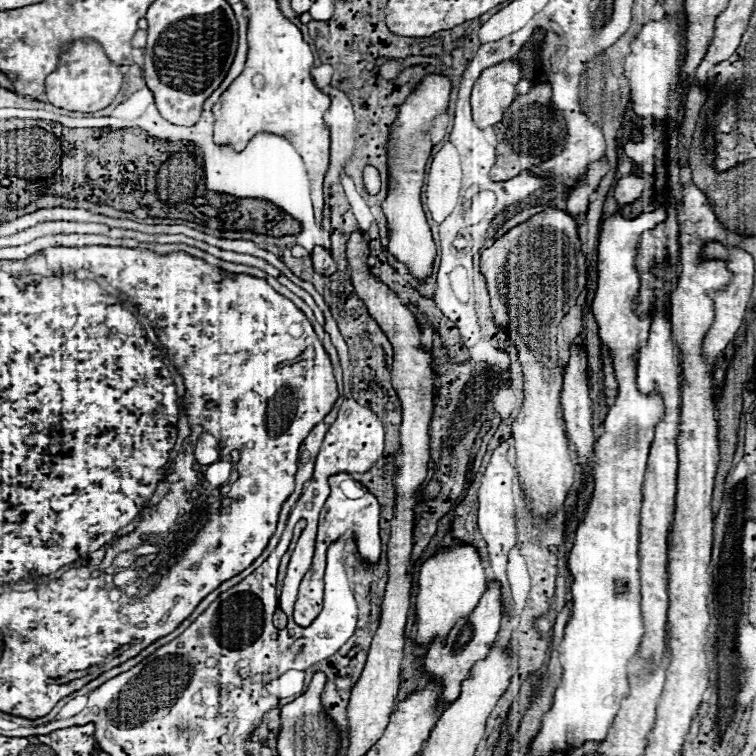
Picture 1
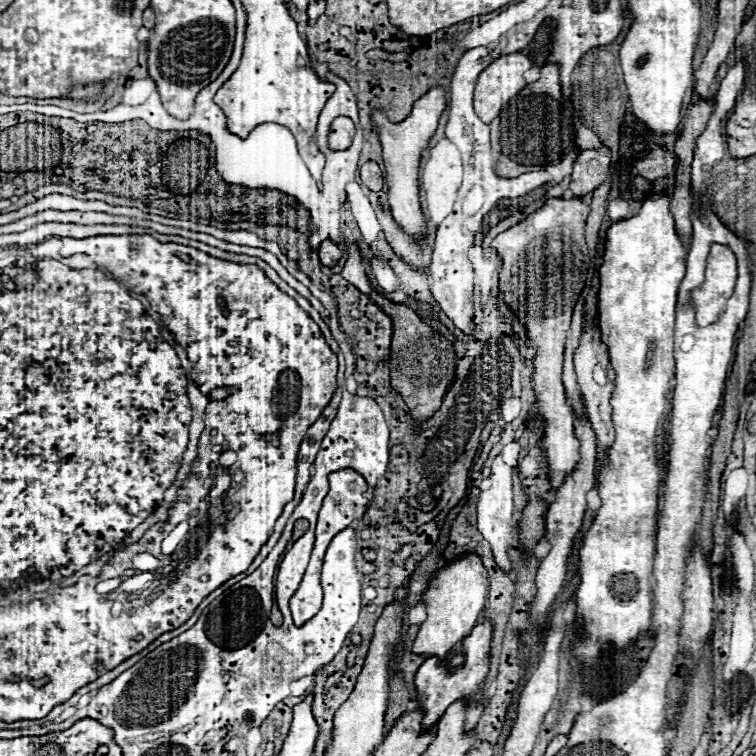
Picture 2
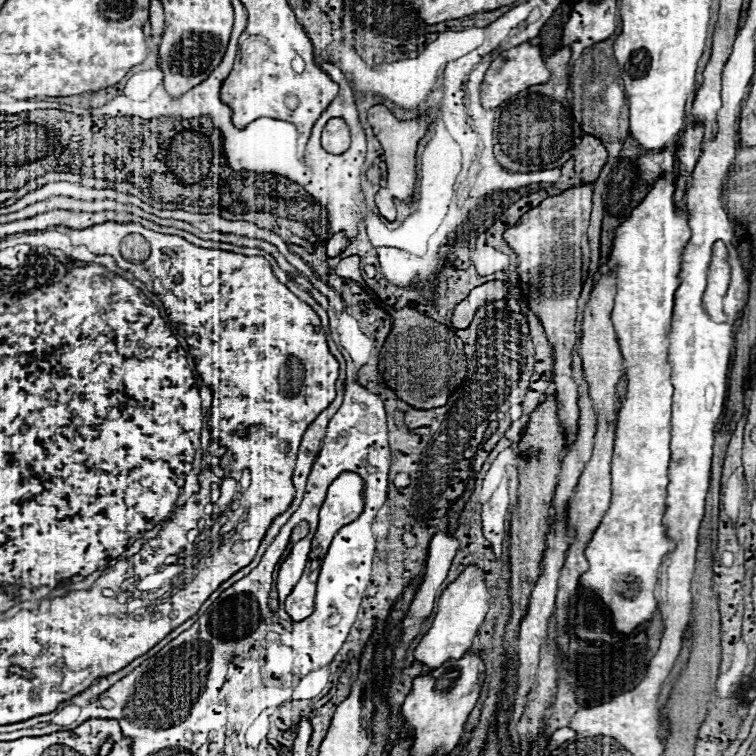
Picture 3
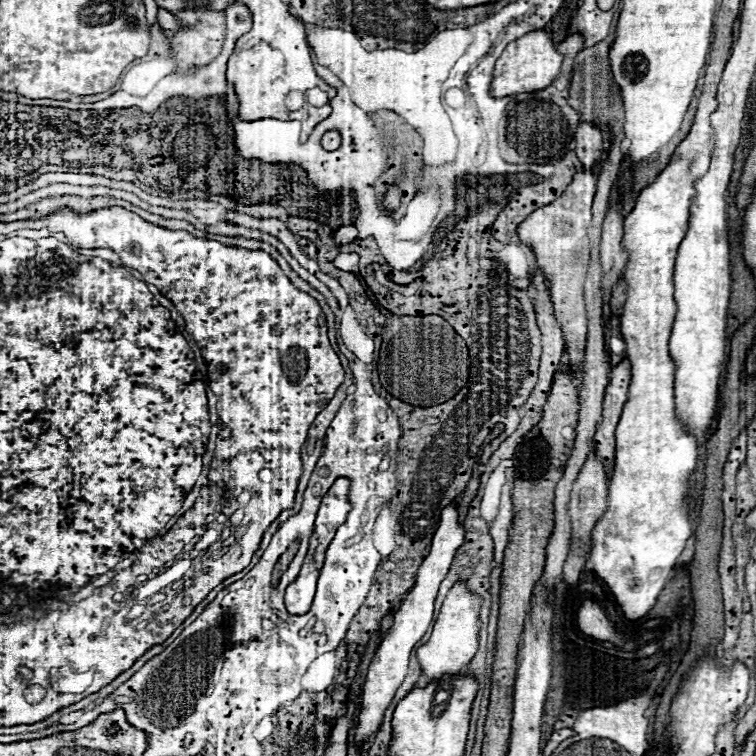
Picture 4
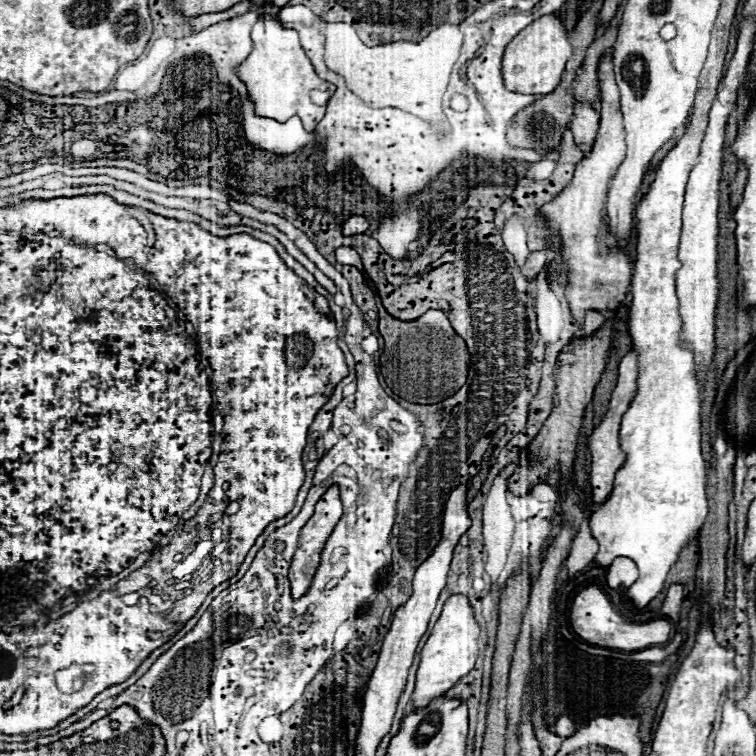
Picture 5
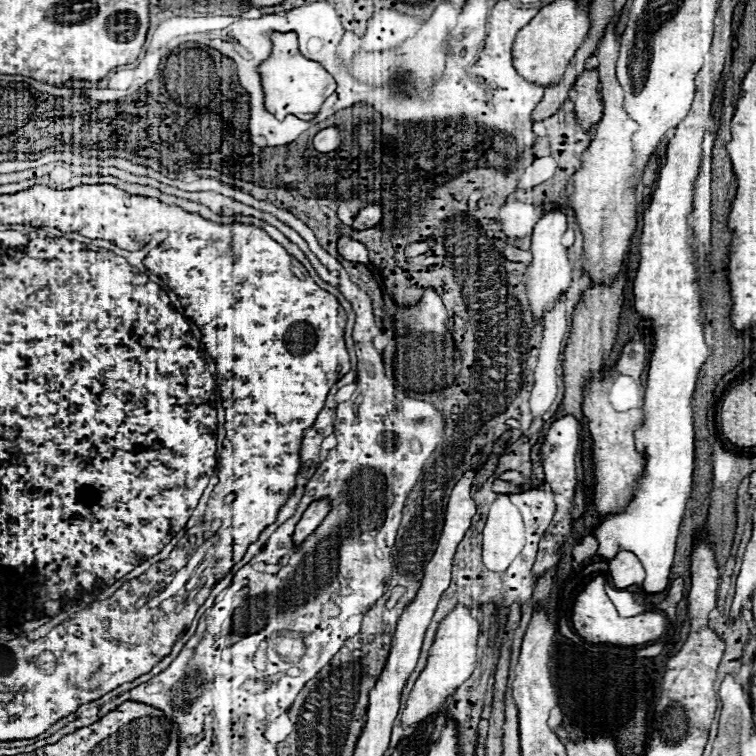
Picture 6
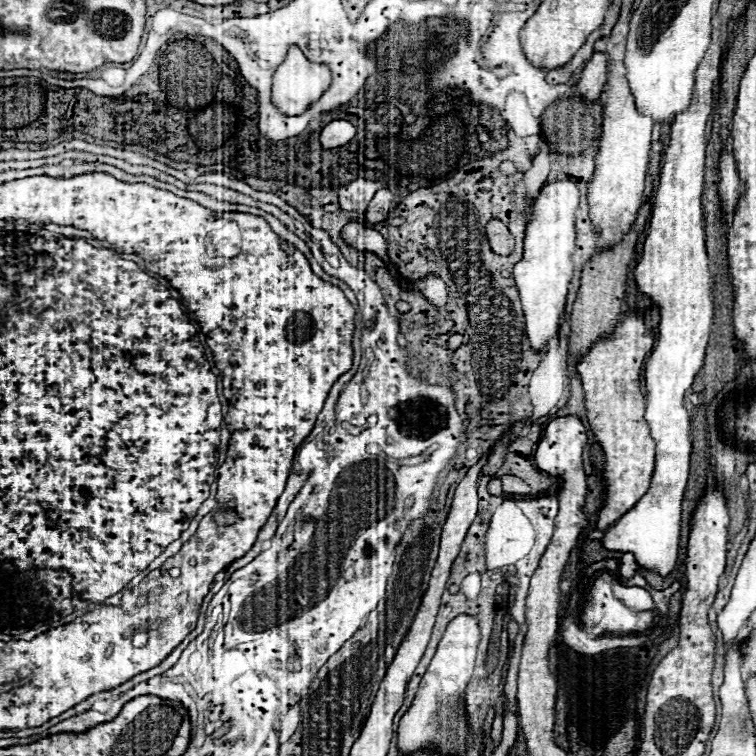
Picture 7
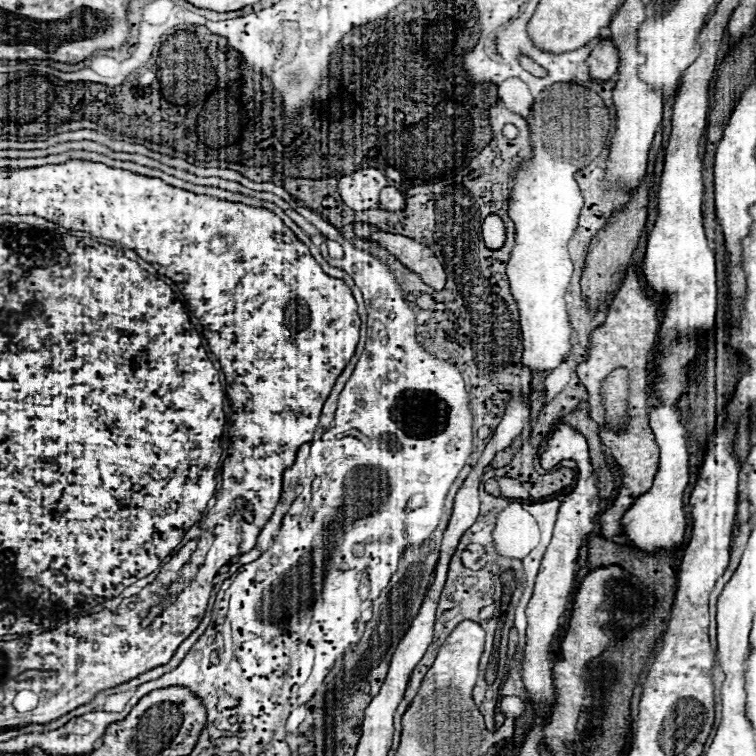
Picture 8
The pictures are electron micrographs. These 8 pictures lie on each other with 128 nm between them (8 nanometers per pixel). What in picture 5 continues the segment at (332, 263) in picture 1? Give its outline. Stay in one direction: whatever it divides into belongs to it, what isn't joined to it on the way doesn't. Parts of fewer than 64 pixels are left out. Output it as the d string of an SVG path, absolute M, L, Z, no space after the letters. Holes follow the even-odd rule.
M350 216L344 222L344 234L352 236L352 234L364 234L370 228L370 222L366 216Z

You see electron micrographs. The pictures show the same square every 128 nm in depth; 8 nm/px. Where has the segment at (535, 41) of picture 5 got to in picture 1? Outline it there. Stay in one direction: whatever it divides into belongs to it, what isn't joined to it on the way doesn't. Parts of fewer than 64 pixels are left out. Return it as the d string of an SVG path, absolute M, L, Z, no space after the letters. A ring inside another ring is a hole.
M504 60L486 68L472 88L472 118L480 128L494 126L502 120L504 110L516 98L516 84L522 72L516 60Z

